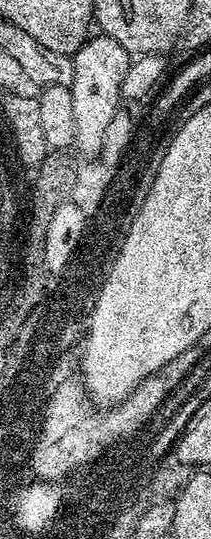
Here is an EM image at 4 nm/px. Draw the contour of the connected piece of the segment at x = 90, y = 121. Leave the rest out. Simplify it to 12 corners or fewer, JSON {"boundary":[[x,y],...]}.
{"boundary":[[95,34],[75,51],[74,147],[94,157],[132,53]]}

